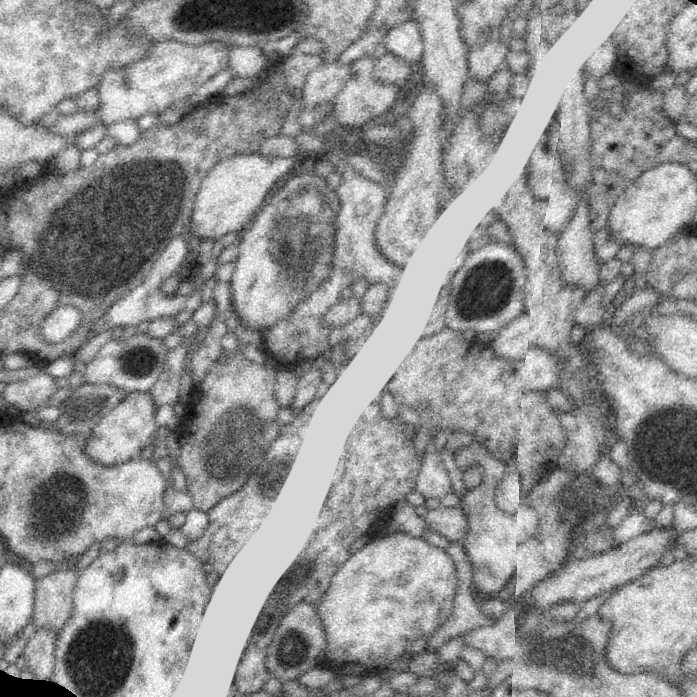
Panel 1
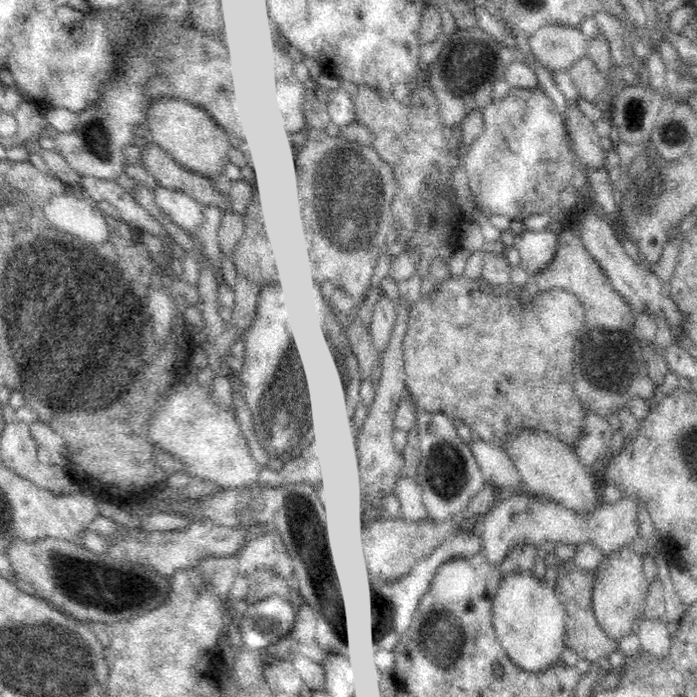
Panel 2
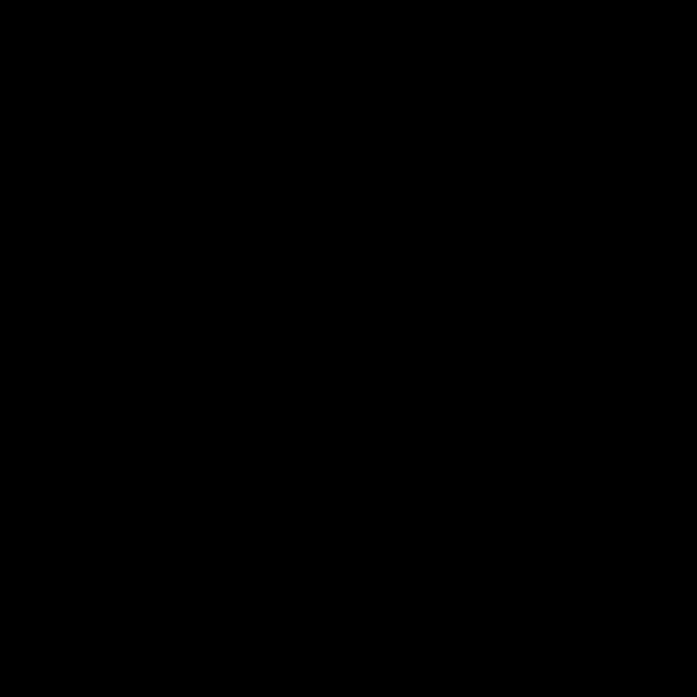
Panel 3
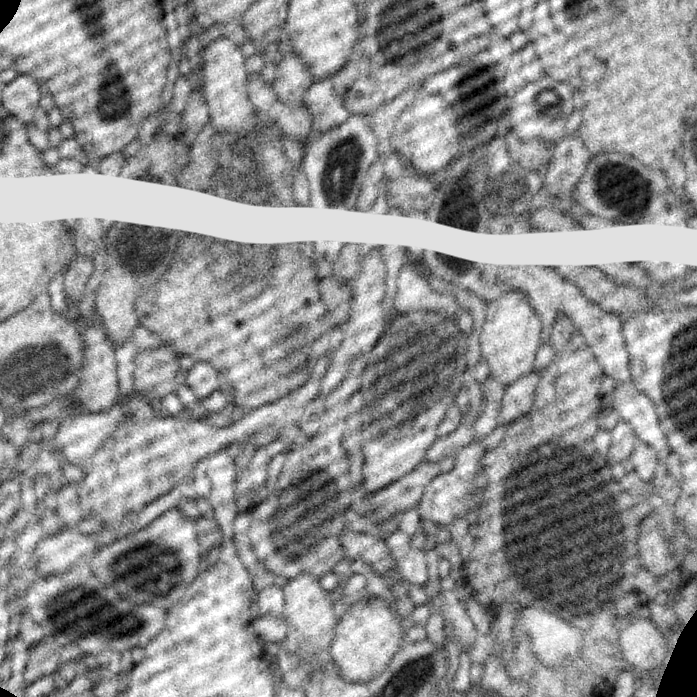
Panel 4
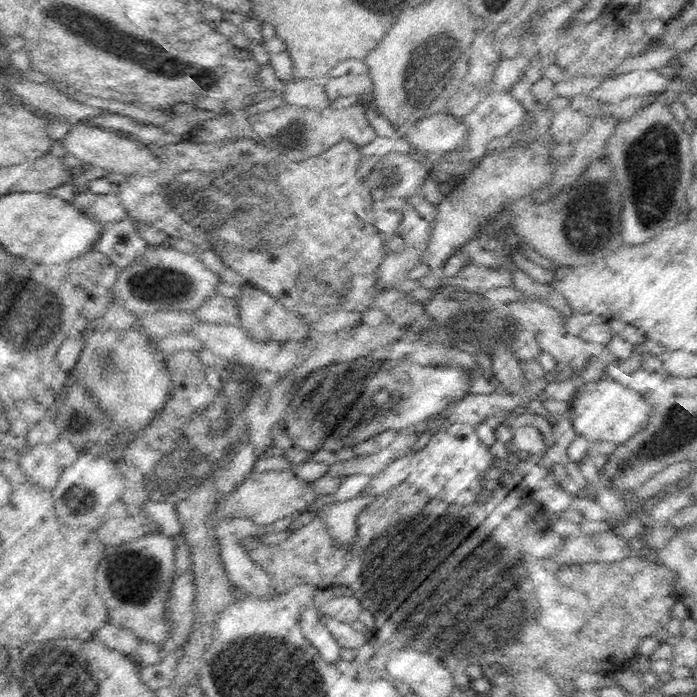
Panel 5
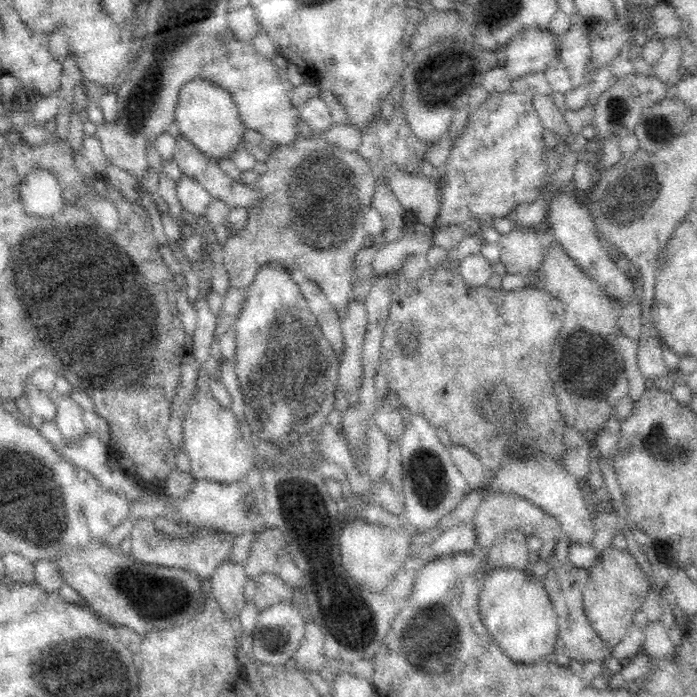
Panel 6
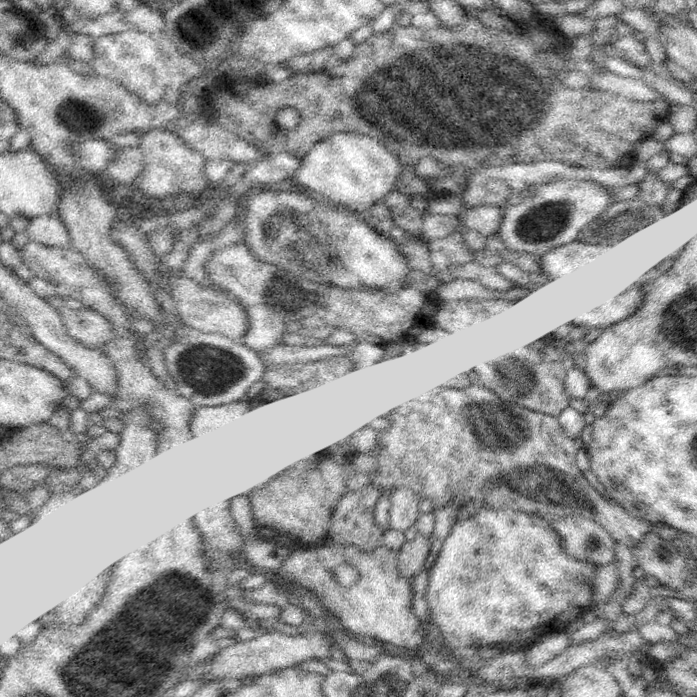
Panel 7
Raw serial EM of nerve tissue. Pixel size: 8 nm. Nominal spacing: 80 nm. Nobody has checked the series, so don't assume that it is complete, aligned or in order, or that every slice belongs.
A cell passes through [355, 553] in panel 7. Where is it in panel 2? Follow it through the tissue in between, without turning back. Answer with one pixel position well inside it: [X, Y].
[610, 368]

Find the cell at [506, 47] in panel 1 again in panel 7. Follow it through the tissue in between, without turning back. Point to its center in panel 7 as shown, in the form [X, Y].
[44, 230]

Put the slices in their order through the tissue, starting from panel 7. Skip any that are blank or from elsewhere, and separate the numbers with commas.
7, 1, 2, 6, 4, 5

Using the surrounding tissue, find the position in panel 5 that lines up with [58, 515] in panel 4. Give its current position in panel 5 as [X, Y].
[572, 105]

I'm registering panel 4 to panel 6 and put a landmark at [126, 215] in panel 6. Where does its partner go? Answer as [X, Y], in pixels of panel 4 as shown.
[486, 579]

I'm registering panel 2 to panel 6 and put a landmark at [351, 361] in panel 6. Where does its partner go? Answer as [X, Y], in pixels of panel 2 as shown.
[375, 367]

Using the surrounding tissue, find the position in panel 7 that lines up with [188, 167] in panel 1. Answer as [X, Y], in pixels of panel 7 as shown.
[355, 109]

